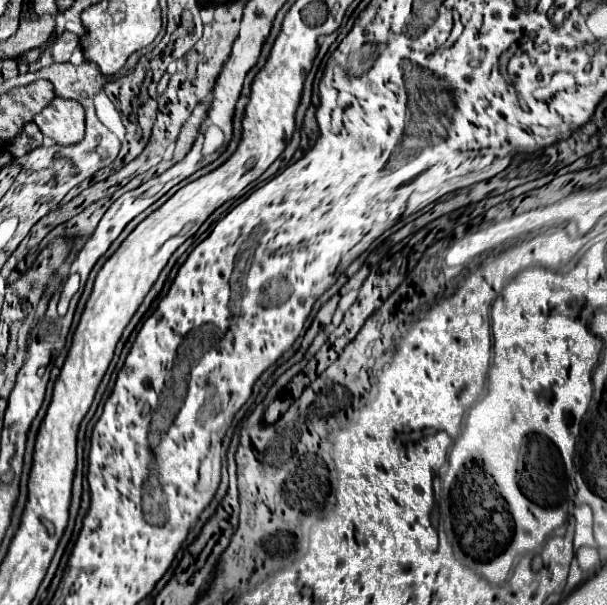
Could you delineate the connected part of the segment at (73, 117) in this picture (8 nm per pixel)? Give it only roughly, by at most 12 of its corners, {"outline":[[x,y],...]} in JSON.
{"outline":[[56,97],[34,123],[56,145],[84,139],[84,109]]}

